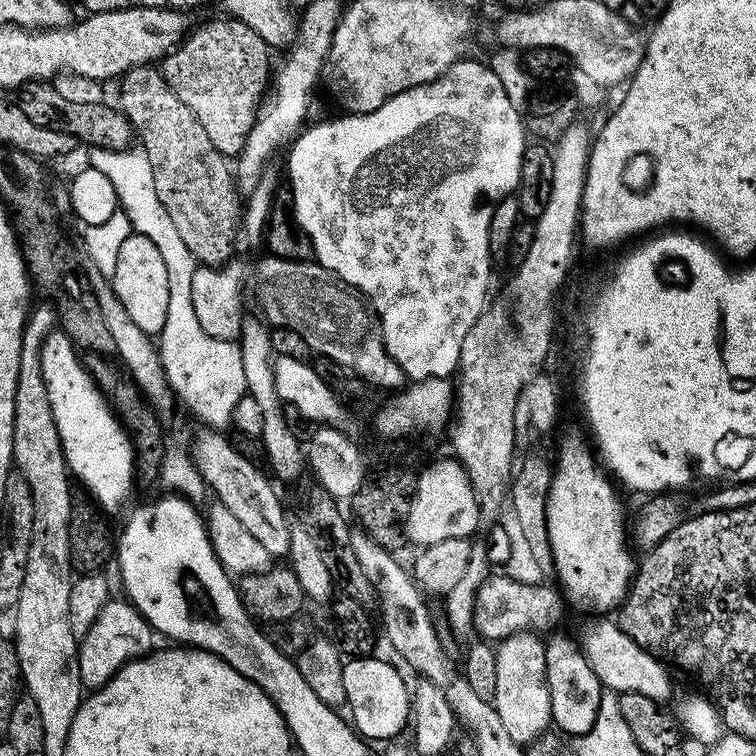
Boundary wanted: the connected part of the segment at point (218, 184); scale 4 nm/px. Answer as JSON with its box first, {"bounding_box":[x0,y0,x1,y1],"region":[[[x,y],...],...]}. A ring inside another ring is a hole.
{"bounding_box":[118,66,242,268],"region":[[[141,66],[124,73],[118,107],[131,122],[139,147],[149,155],[158,199],[170,214],[179,237],[197,262],[218,268],[233,259],[236,232],[238,236],[242,228],[242,196],[229,161],[210,142],[202,122],[194,118],[190,106],[172,93],[163,75],[154,69]],[[144,108],[160,108],[164,112],[164,132],[160,128],[152,132],[152,124],[140,116]]]}

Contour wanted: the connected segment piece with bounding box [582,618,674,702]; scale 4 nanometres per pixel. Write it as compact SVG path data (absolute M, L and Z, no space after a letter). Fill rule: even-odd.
M602 618L588 632L582 650L590 662L601 685L618 694L638 692L659 702L674 691L674 684L667 668L648 649L641 648L610 618Z

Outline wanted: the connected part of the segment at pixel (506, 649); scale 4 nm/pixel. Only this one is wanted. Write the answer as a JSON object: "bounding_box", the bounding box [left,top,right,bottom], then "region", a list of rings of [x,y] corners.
{"bounding_box":[494,631,552,746],"region":[[[535,631],[515,632],[495,645],[498,662],[498,687],[494,690],[494,705],[510,737],[521,746],[549,731],[552,724],[552,707],[546,670],[546,644]]]}

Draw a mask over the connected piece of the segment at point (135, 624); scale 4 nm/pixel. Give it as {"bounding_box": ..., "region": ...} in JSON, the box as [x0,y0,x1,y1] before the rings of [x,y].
{"bounding_box":[77,599,157,689],"region":[[[119,599],[108,600],[104,608],[94,618],[89,632],[79,641],[77,664],[80,667],[81,682],[85,689],[100,688],[112,678],[112,675],[123,664],[147,655],[157,647],[157,633],[148,625],[147,620],[137,612],[136,607],[127,599]]]}

